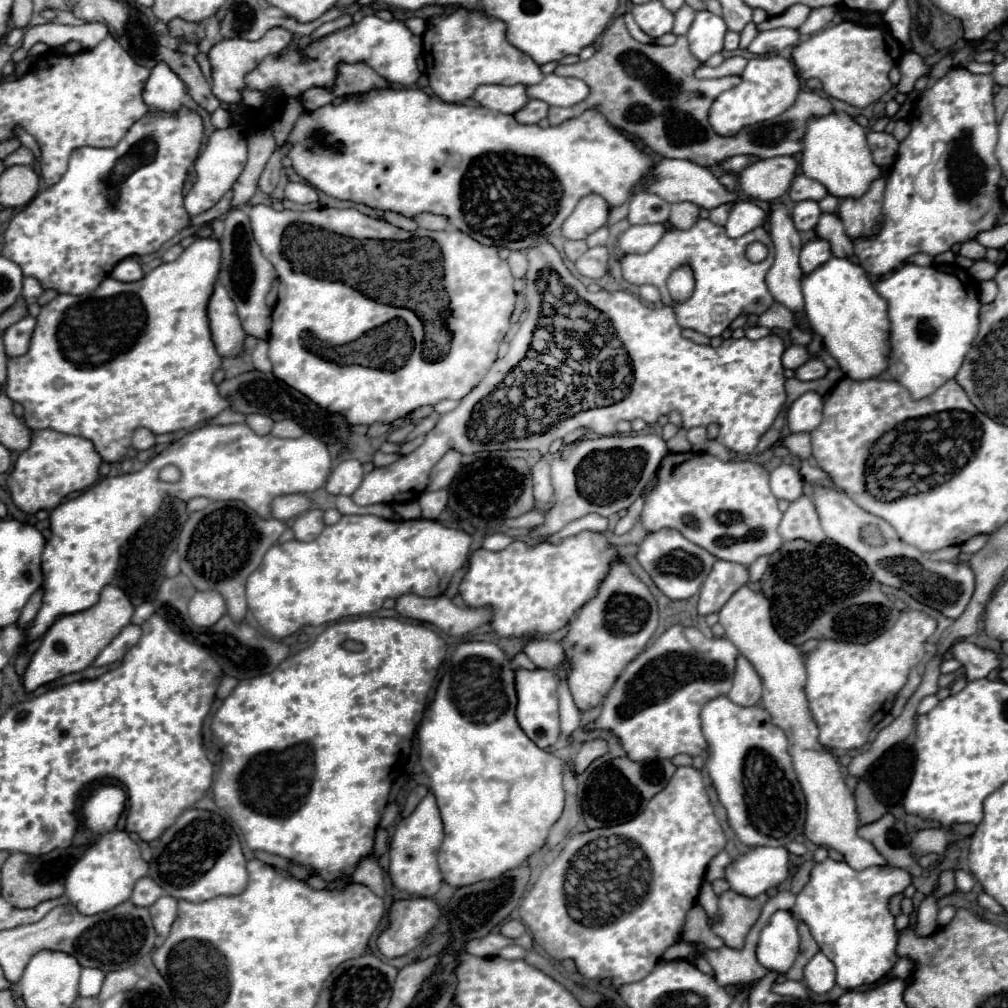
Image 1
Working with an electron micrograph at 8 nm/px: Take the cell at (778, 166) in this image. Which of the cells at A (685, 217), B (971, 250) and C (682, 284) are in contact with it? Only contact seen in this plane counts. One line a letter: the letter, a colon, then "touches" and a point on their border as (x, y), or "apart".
A: apart
B: apart
C: apart

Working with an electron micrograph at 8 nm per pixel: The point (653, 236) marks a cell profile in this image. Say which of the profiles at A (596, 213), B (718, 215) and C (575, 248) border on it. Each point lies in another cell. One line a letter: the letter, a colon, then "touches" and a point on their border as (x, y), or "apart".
A: apart
B: apart
C: apart

